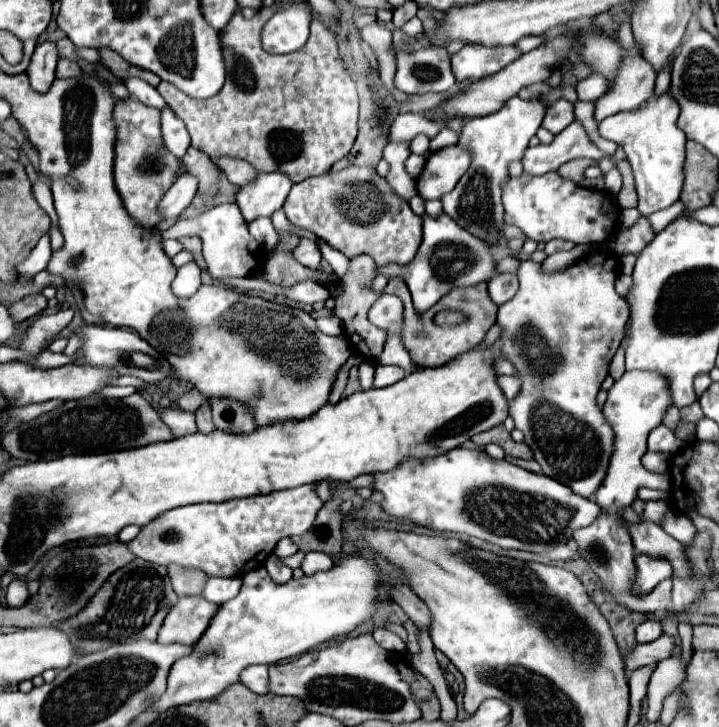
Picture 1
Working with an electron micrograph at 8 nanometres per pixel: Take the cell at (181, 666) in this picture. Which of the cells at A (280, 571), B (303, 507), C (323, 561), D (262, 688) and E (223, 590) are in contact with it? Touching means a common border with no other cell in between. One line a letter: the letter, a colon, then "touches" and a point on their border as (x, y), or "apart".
A: touches (272, 579)
B: touches (252, 570)
C: touches (321, 571)
D: touches (250, 666)
E: touches (233, 596)

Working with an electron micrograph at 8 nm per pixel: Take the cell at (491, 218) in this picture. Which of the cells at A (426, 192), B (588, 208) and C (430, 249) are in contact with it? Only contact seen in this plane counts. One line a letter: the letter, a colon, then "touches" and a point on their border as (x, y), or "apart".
A: touches (464, 173)
B: touches (501, 200)
C: touches (467, 230)

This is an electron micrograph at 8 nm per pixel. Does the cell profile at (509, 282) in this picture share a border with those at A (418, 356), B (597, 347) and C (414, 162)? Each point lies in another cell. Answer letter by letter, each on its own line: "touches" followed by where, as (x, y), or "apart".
A: touches (490, 295)
B: touches (516, 291)
C: apart

